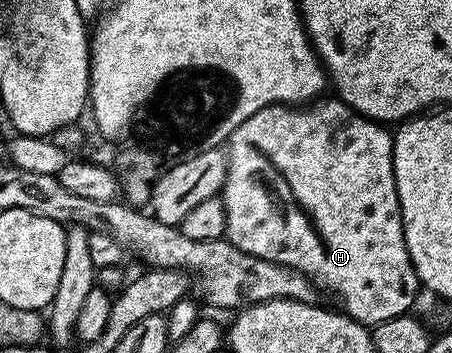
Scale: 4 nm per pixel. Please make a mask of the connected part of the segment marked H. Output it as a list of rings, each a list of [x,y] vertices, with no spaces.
[[[324,101],[303,108],[267,106],[227,135],[228,171],[222,191],[226,237],[242,252],[304,271],[321,291],[329,290],[341,298],[343,313],[371,328],[409,313],[416,293],[422,290],[406,248],[394,180],[394,134],[387,125],[364,118],[342,101]]]

